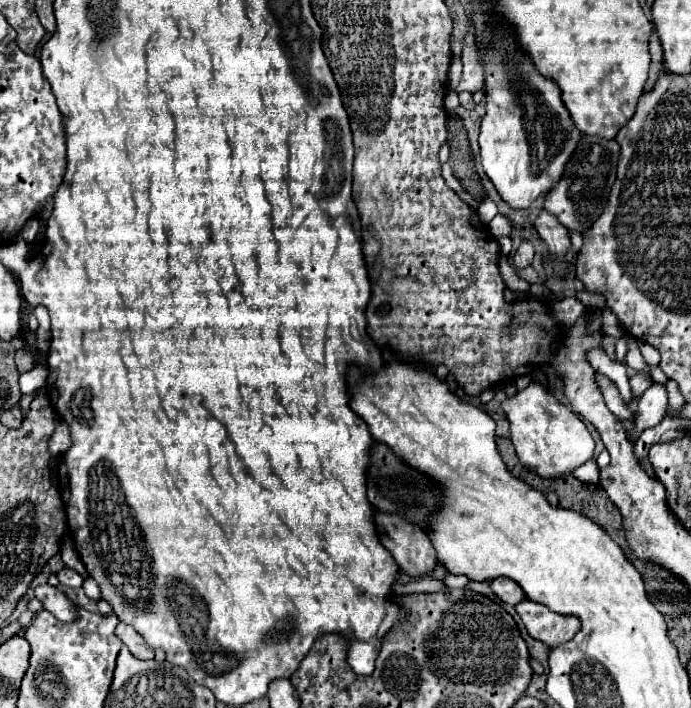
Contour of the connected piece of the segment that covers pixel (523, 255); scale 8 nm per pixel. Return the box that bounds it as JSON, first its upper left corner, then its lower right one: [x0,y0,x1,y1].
[513,243,534,269]

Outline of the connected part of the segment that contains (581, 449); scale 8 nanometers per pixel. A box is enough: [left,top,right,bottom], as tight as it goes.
[501,381,595,477]

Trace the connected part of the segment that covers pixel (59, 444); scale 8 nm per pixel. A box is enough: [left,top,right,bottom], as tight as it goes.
[49,419,71,455]

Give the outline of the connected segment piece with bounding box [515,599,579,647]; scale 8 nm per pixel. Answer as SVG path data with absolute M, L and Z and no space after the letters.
M525 599L515 609L517 609L527 633L533 639L543 641L549 647L571 639L571 635L575 635L575 631L579 631L579 619L571 619L571 617L553 613L551 609L547 609L541 603Z

